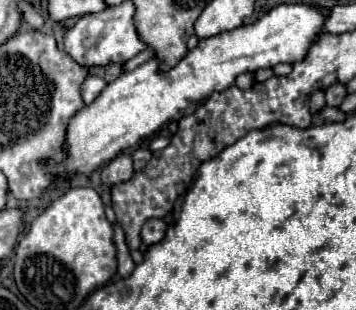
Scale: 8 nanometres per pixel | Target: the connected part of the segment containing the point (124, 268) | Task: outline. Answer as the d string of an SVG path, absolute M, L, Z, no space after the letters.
M115 223L115 245L117 245L117 255L119 255L119 275L121 277L129 277L131 271L135 269L135 263L129 255L129 249L127 249L127 243L125 243L125 235L123 235L123 229L119 227L119 223Z

